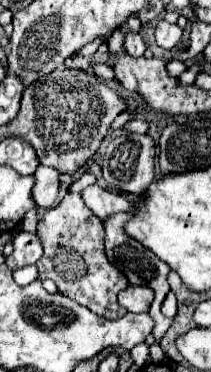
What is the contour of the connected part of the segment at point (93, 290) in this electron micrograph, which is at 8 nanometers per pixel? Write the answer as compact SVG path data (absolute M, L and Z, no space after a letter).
M66 194L58 206L44 214L44 218L38 222L38 238L44 248L42 258L36 262L40 280L54 280L64 296L104 318L116 320L128 312L116 300L116 294L128 286L128 280L108 262L104 254L104 226L100 226L100 218L96 218L96 214L84 206L80 194Z

